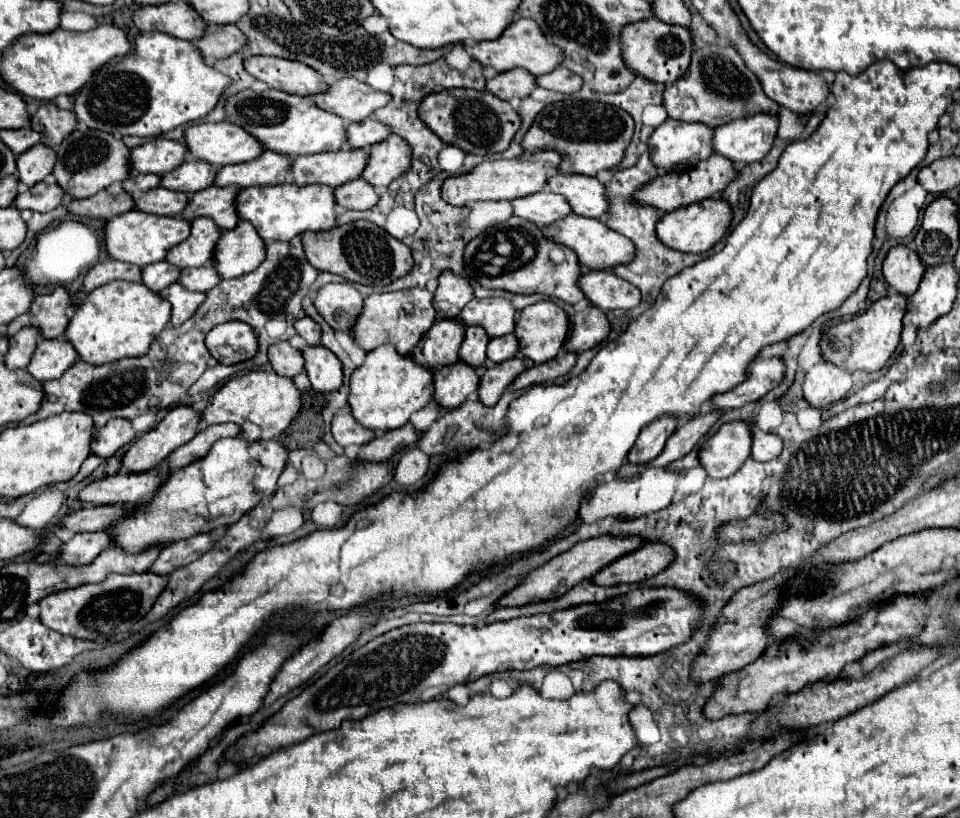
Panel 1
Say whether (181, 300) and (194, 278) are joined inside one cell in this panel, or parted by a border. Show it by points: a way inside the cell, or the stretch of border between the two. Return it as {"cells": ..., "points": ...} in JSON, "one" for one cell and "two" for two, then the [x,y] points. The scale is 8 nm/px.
{"cells":"two","points":[[178,282],[181,283],[181,286],[185,287],[185,290],[206,292]]}

